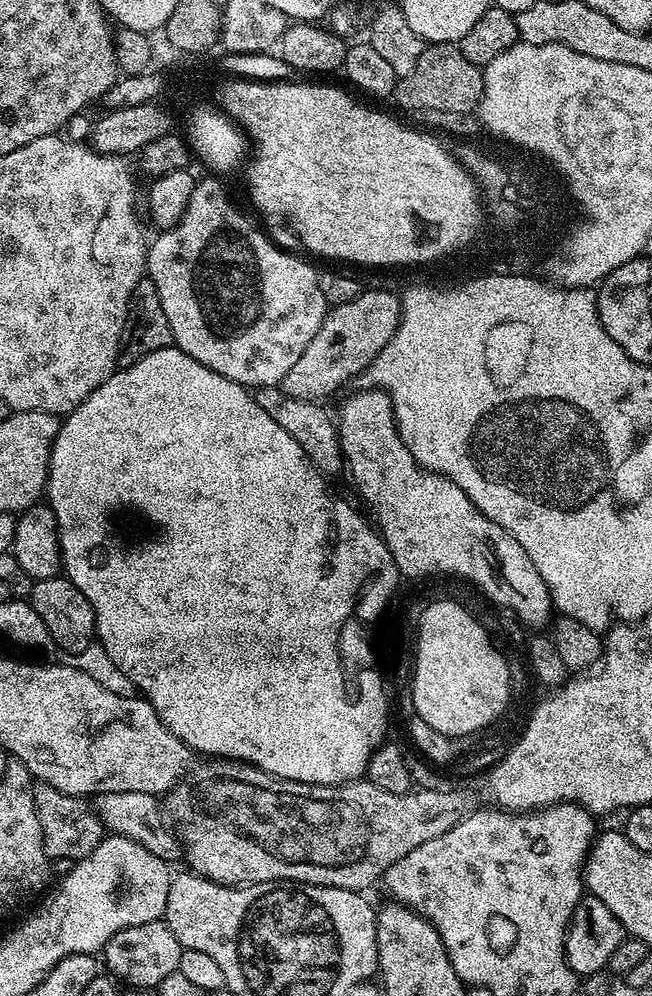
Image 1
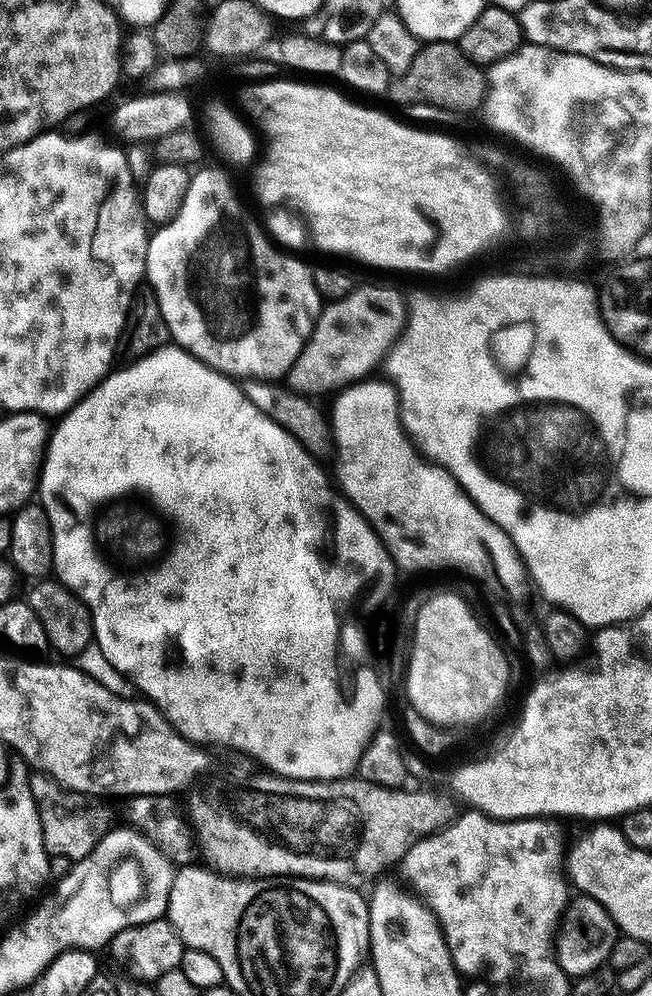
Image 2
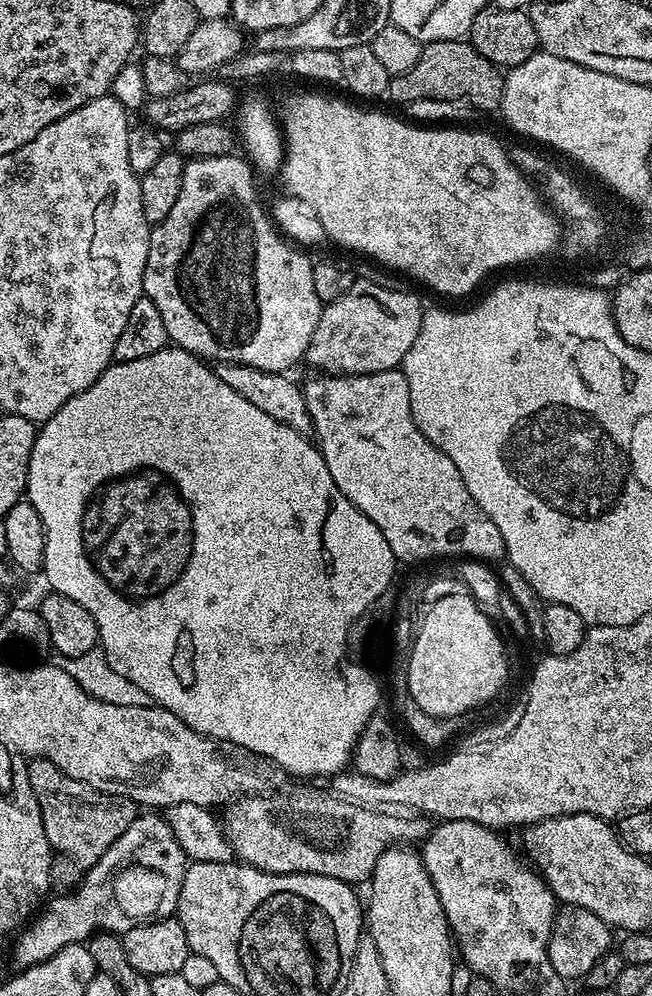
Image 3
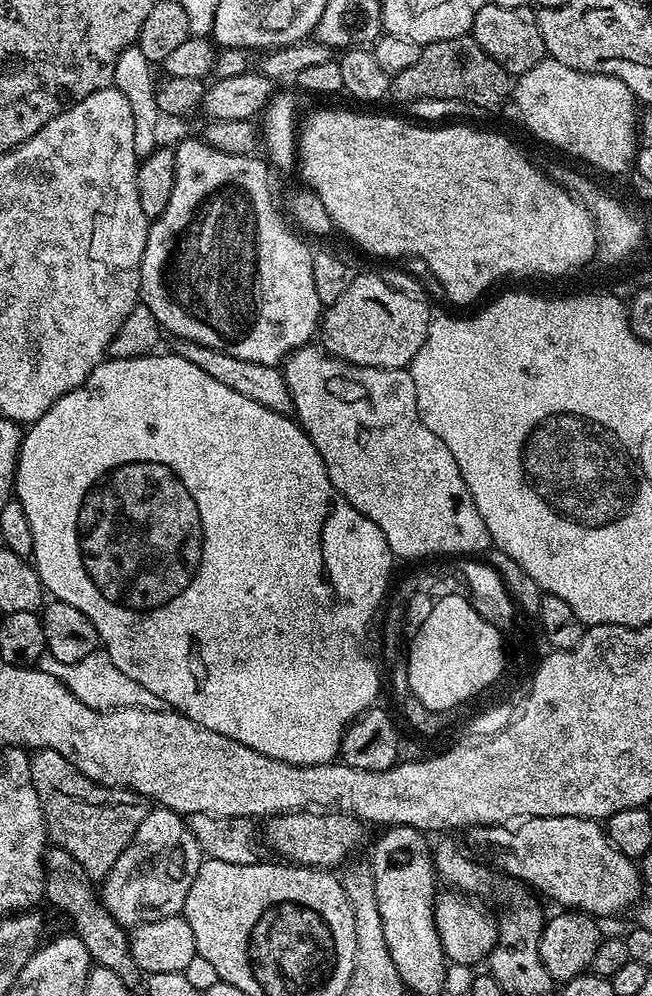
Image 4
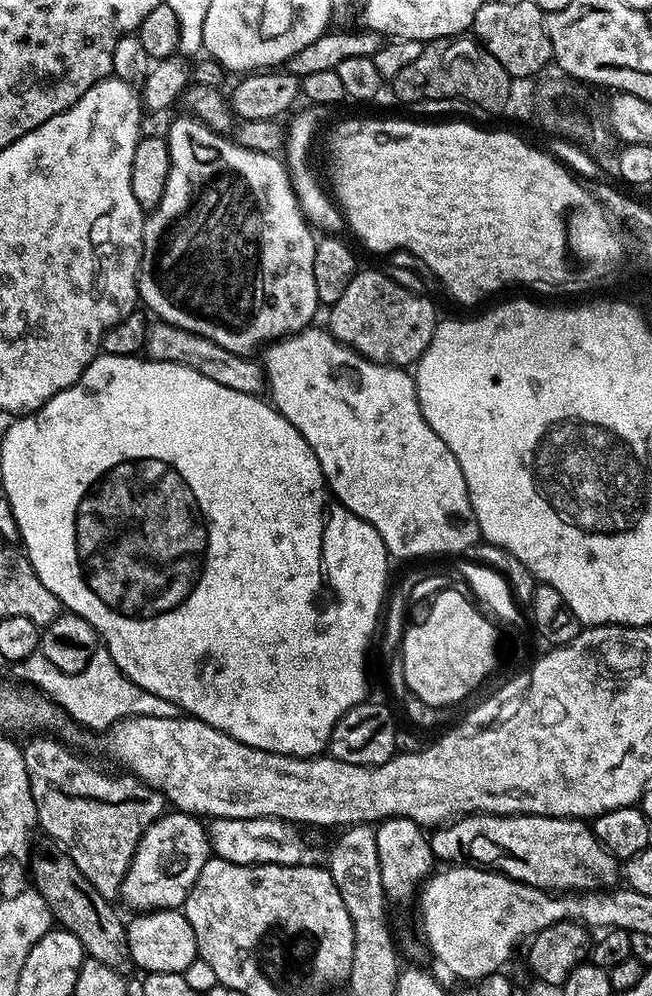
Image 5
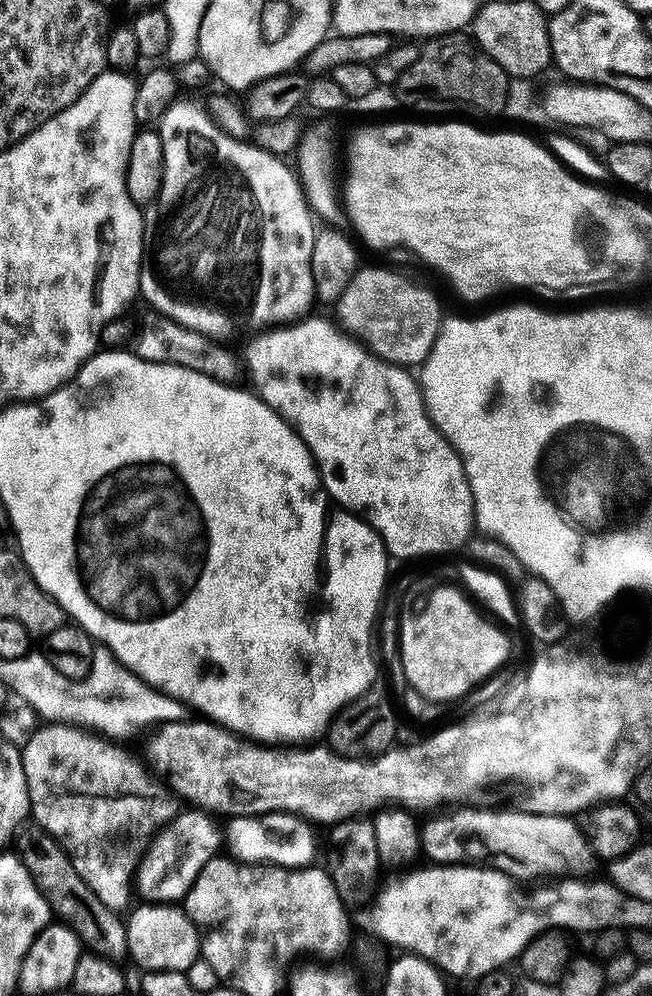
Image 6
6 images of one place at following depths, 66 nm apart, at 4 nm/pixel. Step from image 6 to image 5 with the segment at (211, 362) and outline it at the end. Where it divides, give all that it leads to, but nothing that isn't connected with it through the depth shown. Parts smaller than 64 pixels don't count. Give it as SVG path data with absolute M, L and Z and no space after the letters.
M157 319L155 322L149 323L143 351L150 360L190 366L190 370L198 370L198 374L210 378L210 382L218 382L218 386L238 390L238 394L260 396L266 388L264 367L257 361L255 364L251 355L240 356L237 352L231 352L218 346L218 342L210 342L210 338L202 338L202 334L187 332L178 326L168 324L165 320Z

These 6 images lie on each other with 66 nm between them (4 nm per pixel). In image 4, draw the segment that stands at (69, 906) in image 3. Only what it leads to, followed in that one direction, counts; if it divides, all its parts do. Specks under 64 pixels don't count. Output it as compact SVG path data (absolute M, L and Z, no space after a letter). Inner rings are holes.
M156 806L146 814L142 826L138 826L134 838L118 854L118 862L102 881L104 908L117 925L135 926L183 913L190 882L194 882L201 866L196 860L198 842L184 836L187 826L181 813L168 808ZM136 860L144 860L148 868L176 868L176 872L136 872Z

